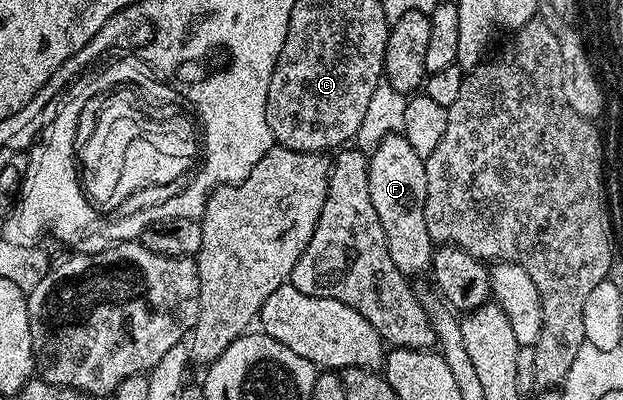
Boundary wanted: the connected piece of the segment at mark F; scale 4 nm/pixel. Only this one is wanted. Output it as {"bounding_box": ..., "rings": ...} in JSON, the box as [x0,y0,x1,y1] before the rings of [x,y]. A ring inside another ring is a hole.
{"bounding_box":[367,134,433,274],"rings":[[[401,134],[387,136],[375,148],[370,149],[367,162],[369,174],[369,194],[373,198],[373,210],[377,210],[377,218],[385,230],[387,249],[393,262],[405,274],[411,272],[426,273],[433,259],[433,242],[429,238],[429,230],[425,226],[425,198],[427,183],[425,182],[425,160],[413,151],[413,146]]]}

